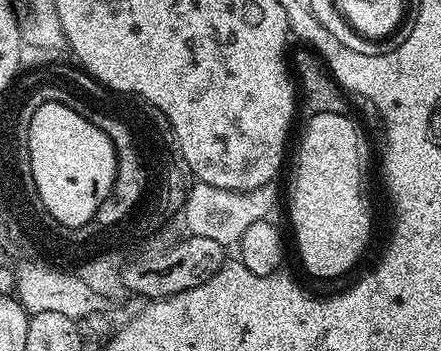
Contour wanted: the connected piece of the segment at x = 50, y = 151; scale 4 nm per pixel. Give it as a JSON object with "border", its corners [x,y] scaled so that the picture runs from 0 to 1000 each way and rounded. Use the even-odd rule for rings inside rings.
{"border":[[[104,282],[77,316],[68,316],[66,439],[70,496],[77,507],[79,541],[104,590],[116,621],[143,647],[175,650],[215,624],[224,587],[243,564],[252,530],[261,519],[265,481],[265,430],[256,425],[252,393],[234,382],[234,370],[211,356],[184,325],[175,325],[159,302],[134,288]]]}

